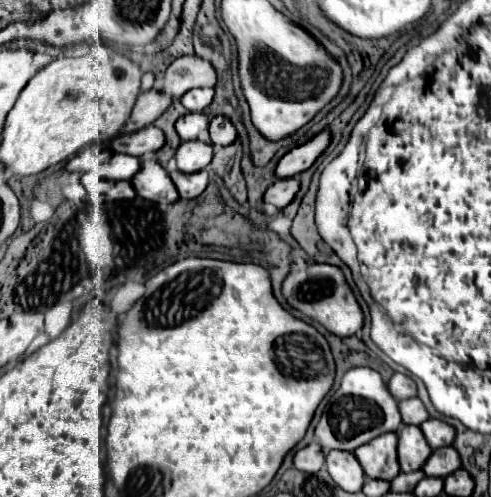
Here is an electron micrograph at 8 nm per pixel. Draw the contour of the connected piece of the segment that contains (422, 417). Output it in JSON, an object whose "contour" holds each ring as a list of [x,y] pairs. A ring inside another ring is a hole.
{"contour":[[[419,398],[401,400],[401,402],[399,402],[399,412],[401,412],[403,424],[415,424],[415,426],[419,426],[421,422],[425,422],[425,420],[429,418],[429,414],[427,414],[427,410],[423,408],[423,404],[421,404]]]}

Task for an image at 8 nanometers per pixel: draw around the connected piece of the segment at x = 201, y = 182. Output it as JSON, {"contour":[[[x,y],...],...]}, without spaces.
{"contour":[[[177,170],[171,172],[171,180],[173,184],[177,186],[179,190],[179,196],[183,200],[191,200],[191,198],[197,198],[209,184],[209,176],[207,176],[207,170],[199,170],[195,174],[181,174]]]}

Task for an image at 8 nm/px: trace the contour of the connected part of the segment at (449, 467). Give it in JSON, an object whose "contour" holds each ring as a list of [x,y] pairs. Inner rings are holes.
{"contour":[[[451,446],[433,450],[431,456],[423,464],[423,472],[427,476],[437,476],[437,478],[445,478],[451,472],[455,472],[457,468],[461,468],[461,460],[459,460],[457,450]]]}

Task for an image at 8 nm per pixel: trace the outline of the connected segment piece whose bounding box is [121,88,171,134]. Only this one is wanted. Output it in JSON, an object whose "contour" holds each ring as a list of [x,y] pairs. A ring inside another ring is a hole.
{"contour":[[[155,88],[139,94],[139,98],[131,110],[131,116],[127,118],[127,124],[123,124],[123,128],[121,128],[121,134],[131,134],[135,130],[141,130],[141,128],[153,124],[167,110],[169,104],[171,104],[171,98],[167,98],[165,94],[159,94]]]}

